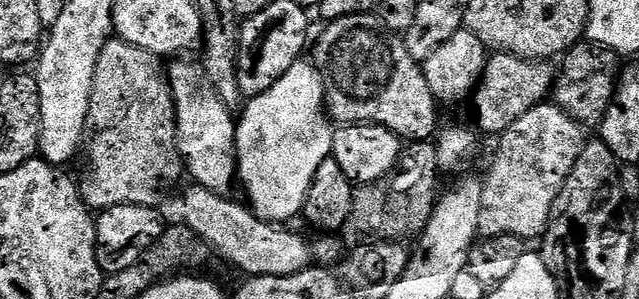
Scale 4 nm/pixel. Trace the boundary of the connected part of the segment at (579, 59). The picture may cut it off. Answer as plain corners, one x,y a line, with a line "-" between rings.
591,42
578,43
569,52
565,52
559,61
556,82
550,93
551,99
580,125
599,126
602,118
606,118
606,110
610,110
621,67
621,57
614,50
599,48

